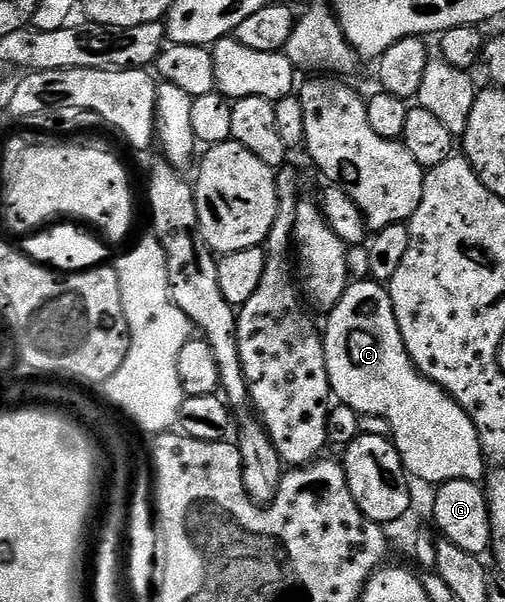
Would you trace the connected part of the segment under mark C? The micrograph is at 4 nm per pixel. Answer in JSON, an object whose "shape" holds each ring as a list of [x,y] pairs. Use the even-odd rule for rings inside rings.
{"shape":[[[352,280],[341,299],[326,314],[327,330],[324,328],[321,336],[332,394],[356,413],[380,417],[391,428],[389,436],[395,442],[408,474],[425,479],[436,487],[446,481],[482,482],[485,477],[485,454],[477,427],[440,385],[423,376],[411,362],[409,351],[401,339],[401,327],[397,327],[390,292],[378,281],[362,280]]]}

